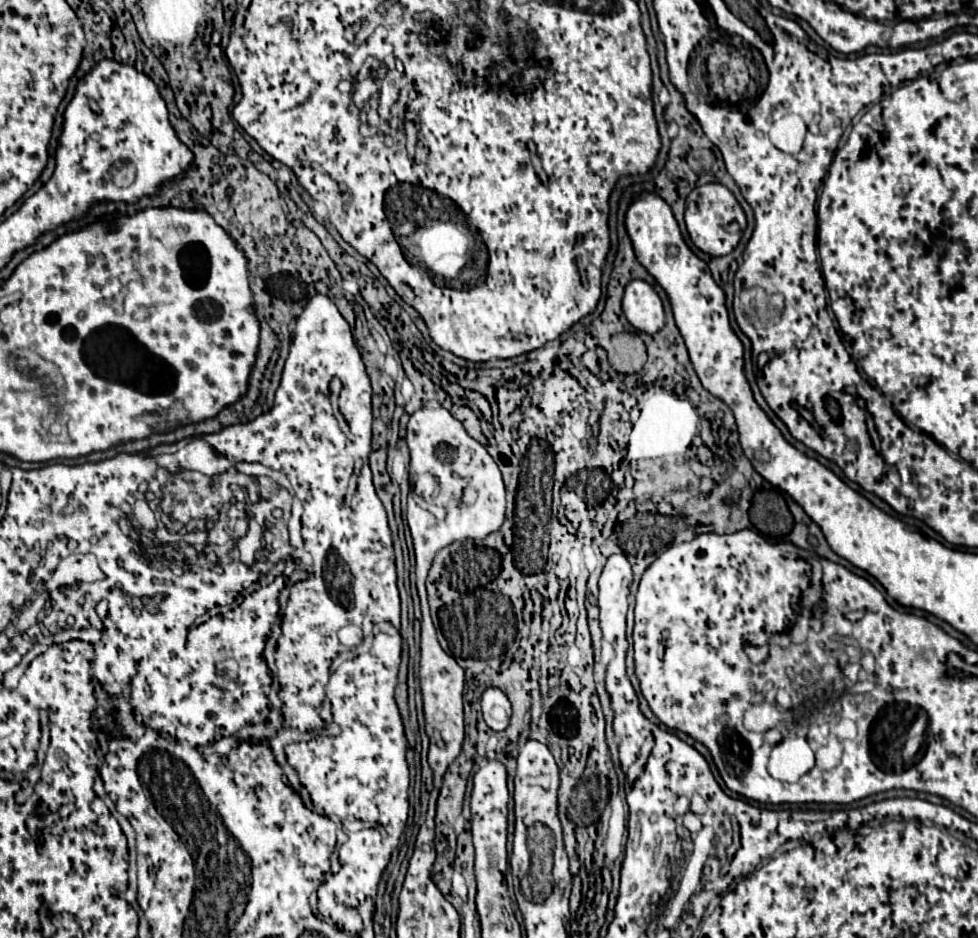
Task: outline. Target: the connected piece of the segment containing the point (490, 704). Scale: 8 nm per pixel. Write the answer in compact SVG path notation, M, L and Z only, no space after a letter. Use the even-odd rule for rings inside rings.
M488 687L482 693L482 713L484 713L488 727L492 727L494 731L506 729L510 723L510 715L512 715L508 697L500 689Z

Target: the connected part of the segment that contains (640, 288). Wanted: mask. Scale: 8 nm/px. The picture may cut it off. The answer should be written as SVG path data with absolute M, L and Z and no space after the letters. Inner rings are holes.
M646 281L628 283L622 299L624 313L636 331L656 333L664 327L664 307L658 293Z

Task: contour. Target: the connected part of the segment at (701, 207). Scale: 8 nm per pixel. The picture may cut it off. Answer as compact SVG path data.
M706 183L696 187L688 199L686 199L686 229L690 233L692 243L712 255L712 257L722 257L728 255L740 241L742 231L746 229L746 215L740 207L740 203L736 201L736 197L732 195L732 191L728 187L724 187L722 183Z

